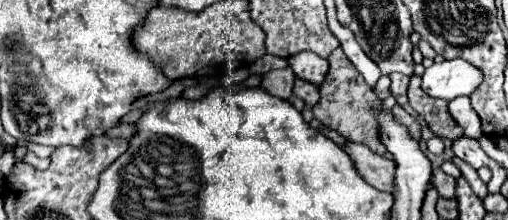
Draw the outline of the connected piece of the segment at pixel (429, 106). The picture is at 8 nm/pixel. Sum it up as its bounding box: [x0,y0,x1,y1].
[408,74,462,138]

